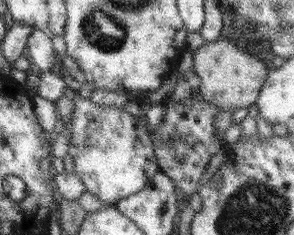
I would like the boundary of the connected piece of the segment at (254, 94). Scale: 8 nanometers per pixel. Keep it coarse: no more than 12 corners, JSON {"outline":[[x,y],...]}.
{"outline":[[228,37],[193,53],[199,95],[221,111],[256,103],[270,70]]}

